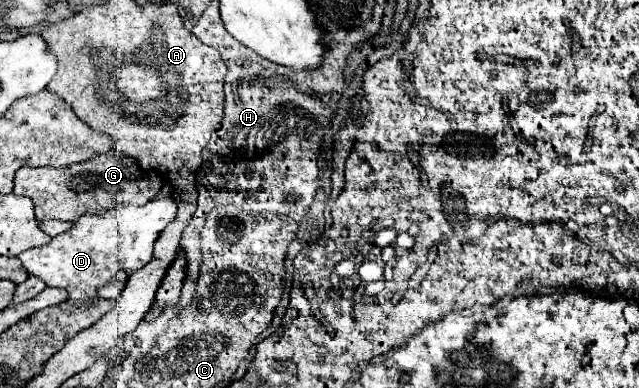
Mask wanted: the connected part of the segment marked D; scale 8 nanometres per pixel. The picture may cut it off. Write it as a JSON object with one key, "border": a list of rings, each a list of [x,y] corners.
{"border":[[[172,195],[140,207],[120,205],[94,215],[86,213],[74,221],[72,229],[52,237],[46,247],[22,251],[18,259],[30,275],[40,277],[48,287],[66,289],[70,303],[92,305],[98,299],[98,287],[114,281],[118,271],[138,271],[152,259],[154,241],[174,217],[176,201]]]}

